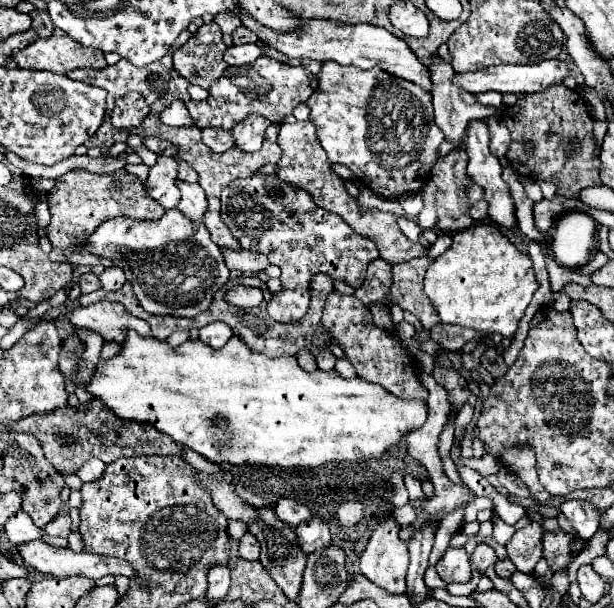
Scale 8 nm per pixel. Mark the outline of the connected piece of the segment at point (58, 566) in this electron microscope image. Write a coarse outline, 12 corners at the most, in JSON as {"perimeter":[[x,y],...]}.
{"perimeter":[[41,539],[19,545],[27,567],[45,575],[101,579],[125,575],[131,565],[119,557],[73,553]]}

